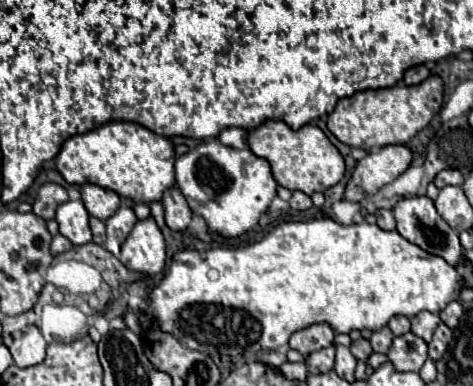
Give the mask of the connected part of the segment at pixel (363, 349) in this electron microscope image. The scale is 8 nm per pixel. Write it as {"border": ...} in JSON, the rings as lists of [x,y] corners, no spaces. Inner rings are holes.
{"border":[[[360,337],[358,341],[352,341],[350,349],[352,349],[354,357],[356,357],[356,359],[360,359],[360,361],[366,361],[366,359],[370,357],[370,353],[372,353],[370,341],[368,341],[368,339],[364,339],[364,337]]]}

